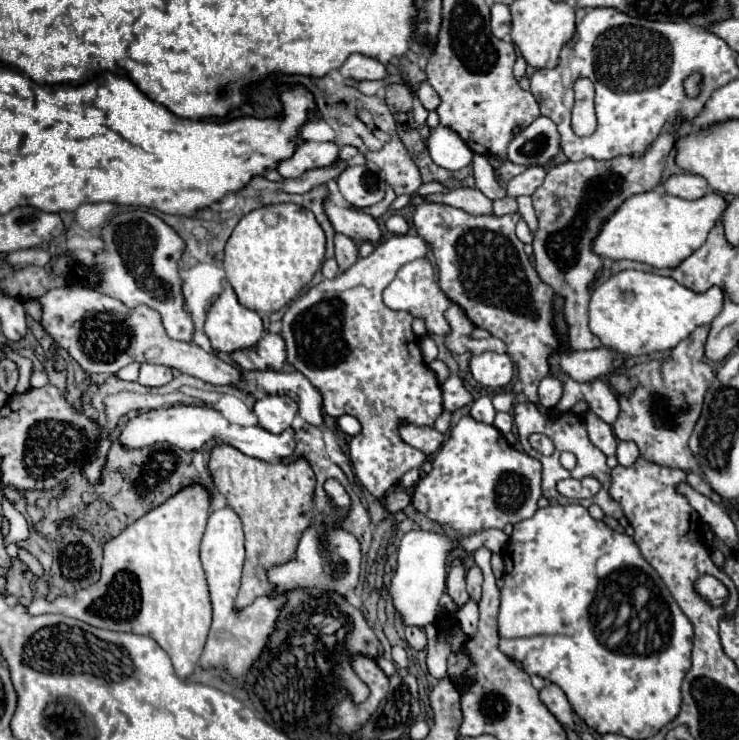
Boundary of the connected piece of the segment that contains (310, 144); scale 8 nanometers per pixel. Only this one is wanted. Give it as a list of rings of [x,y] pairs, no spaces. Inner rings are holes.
[[[307,141],[307,143],[301,143],[297,147],[297,153],[291,159],[281,161],[277,165],[277,171],[285,179],[297,179],[305,171],[309,171],[309,169],[333,165],[339,159],[339,151],[341,149],[335,143],[315,143],[315,141]]]

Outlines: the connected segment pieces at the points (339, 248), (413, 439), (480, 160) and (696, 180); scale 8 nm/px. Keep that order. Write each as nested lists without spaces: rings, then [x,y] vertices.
[[[337,233],[335,235],[335,259],[339,263],[339,273],[345,273],[359,259],[359,245],[353,239]]]
[[[403,425],[399,429],[401,433],[401,439],[407,441],[411,447],[423,451],[425,455],[433,455],[439,451],[439,447],[443,445],[443,439],[445,435],[431,429],[431,427],[415,427],[415,425]]]
[[[485,155],[473,157],[473,173],[475,173],[477,189],[481,189],[489,199],[501,199],[507,195],[505,187],[501,187],[499,181],[495,179],[495,169],[489,165]]]
[[[679,173],[679,175],[671,175],[669,179],[665,179],[663,189],[665,193],[681,197],[681,199],[699,199],[707,193],[707,181],[699,175]]]

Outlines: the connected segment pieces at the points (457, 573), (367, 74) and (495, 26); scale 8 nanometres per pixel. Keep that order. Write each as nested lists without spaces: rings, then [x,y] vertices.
[[[455,559],[451,563],[451,571],[447,575],[447,593],[455,599],[455,603],[465,605],[469,595],[465,591],[465,575],[467,575],[467,567],[461,559]]]
[[[355,53],[341,65],[339,73],[343,77],[353,77],[353,79],[361,81],[361,79],[383,79],[387,75],[387,69],[377,59]]]
[[[495,3],[491,7],[491,31],[499,39],[503,39],[511,33],[511,13],[509,13],[507,5]]]

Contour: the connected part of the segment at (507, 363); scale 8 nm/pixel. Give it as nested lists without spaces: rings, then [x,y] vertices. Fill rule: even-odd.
[[[481,353],[469,361],[469,371],[483,387],[505,387],[513,379],[513,363],[507,353]]]

